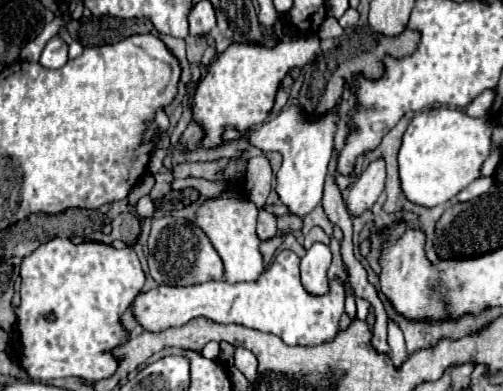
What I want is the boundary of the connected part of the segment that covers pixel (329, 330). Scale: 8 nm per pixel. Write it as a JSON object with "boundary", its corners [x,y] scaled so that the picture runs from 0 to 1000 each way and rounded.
{"boundary":[[[557,642],[541,668],[537,688],[525,693],[513,719],[501,724],[449,724],[414,719],[378,734],[338,734],[318,729],[294,749],[278,749],[266,765],[266,806],[290,847],[314,852],[334,836],[362,836],[378,816],[410,811],[425,826],[477,826],[509,847],[541,852],[557,862],[569,882],[640,882],[668,862],[676,847],[676,806],[684,801],[688,739],[684,724],[664,708],[656,714],[656,744],[644,754],[616,754],[600,719],[592,688],[592,652],[581,642]]]}

